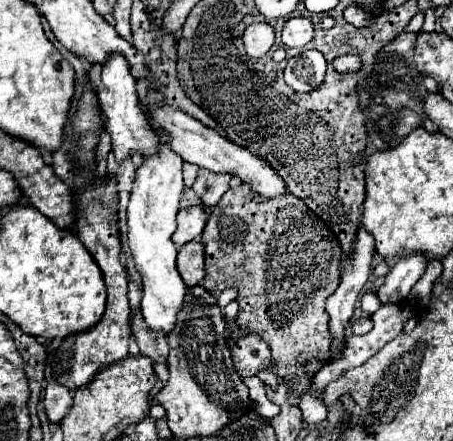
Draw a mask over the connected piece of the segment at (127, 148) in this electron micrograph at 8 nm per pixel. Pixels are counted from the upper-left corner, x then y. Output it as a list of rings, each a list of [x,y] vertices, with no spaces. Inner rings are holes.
[[[111,57],[111,61],[103,65],[103,79],[97,89],[97,97],[105,119],[105,131],[111,135],[113,153],[119,163],[135,153],[139,153],[141,157],[151,157],[159,151],[159,137],[147,123],[135,85],[137,81],[131,77],[131,71],[127,69],[127,61],[123,61],[123,57]]]

